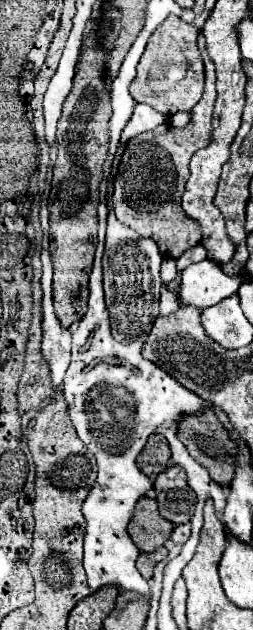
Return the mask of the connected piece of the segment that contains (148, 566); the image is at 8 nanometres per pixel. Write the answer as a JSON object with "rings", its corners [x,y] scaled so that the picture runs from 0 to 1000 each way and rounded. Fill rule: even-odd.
{"rings":[[[636,867],[636,870],[621,870],[613,876],[589,876],[589,879],[549,879],[549,886],[542,886],[542,902],[549,902],[557,914],[565,914],[573,921],[597,921],[613,895],[636,892],[652,883],[660,883],[660,870],[652,870],[652,867]]]}

